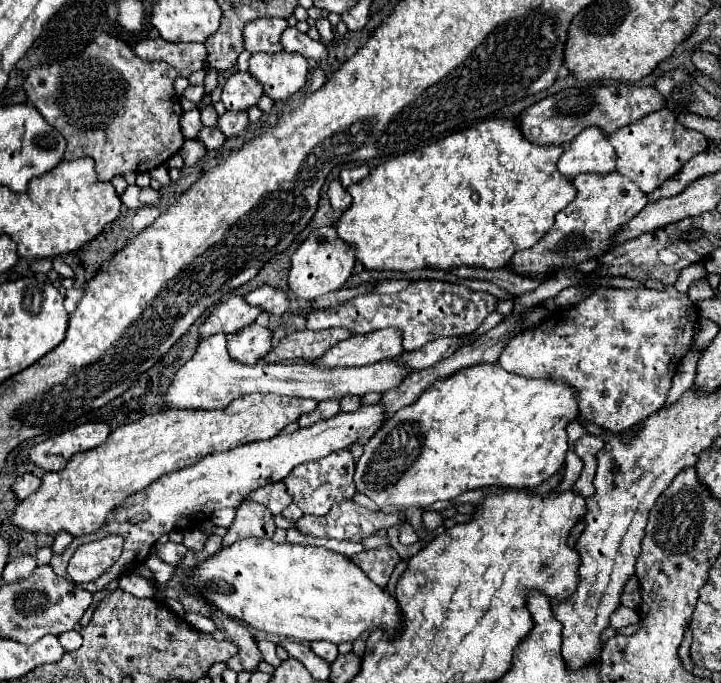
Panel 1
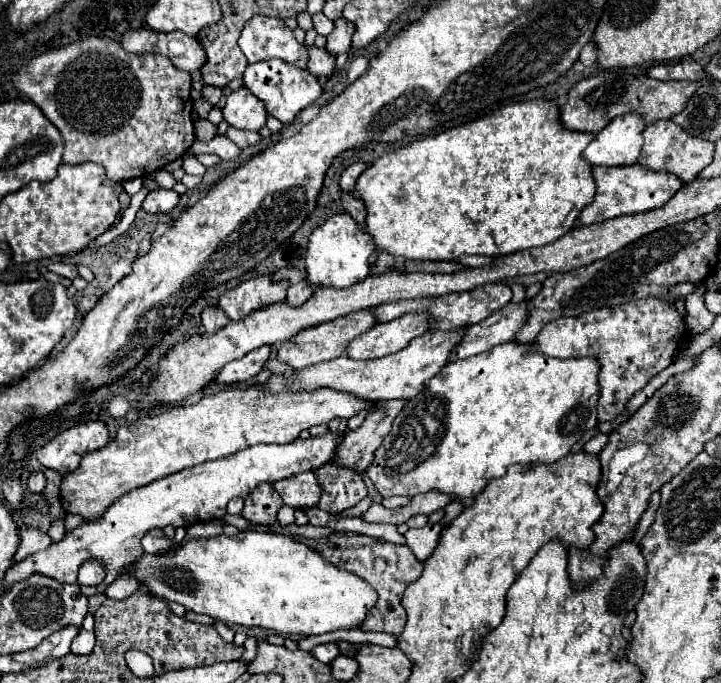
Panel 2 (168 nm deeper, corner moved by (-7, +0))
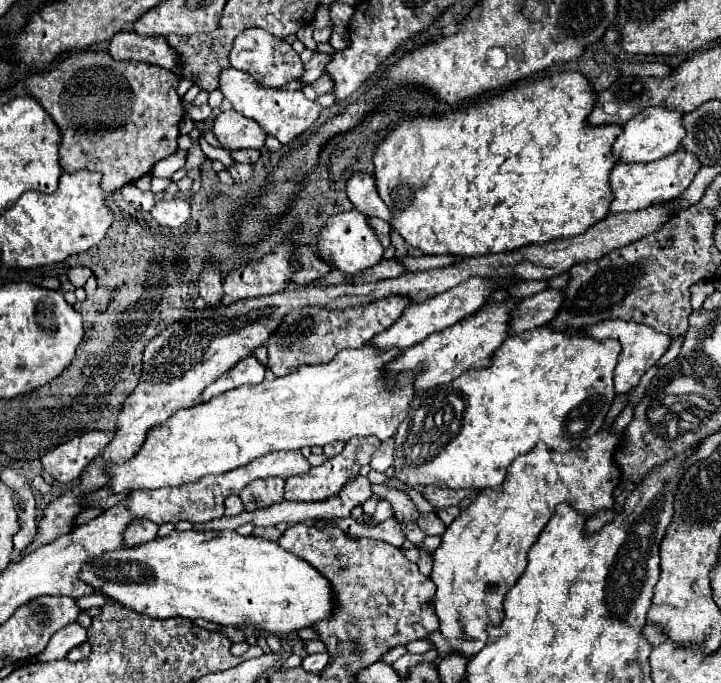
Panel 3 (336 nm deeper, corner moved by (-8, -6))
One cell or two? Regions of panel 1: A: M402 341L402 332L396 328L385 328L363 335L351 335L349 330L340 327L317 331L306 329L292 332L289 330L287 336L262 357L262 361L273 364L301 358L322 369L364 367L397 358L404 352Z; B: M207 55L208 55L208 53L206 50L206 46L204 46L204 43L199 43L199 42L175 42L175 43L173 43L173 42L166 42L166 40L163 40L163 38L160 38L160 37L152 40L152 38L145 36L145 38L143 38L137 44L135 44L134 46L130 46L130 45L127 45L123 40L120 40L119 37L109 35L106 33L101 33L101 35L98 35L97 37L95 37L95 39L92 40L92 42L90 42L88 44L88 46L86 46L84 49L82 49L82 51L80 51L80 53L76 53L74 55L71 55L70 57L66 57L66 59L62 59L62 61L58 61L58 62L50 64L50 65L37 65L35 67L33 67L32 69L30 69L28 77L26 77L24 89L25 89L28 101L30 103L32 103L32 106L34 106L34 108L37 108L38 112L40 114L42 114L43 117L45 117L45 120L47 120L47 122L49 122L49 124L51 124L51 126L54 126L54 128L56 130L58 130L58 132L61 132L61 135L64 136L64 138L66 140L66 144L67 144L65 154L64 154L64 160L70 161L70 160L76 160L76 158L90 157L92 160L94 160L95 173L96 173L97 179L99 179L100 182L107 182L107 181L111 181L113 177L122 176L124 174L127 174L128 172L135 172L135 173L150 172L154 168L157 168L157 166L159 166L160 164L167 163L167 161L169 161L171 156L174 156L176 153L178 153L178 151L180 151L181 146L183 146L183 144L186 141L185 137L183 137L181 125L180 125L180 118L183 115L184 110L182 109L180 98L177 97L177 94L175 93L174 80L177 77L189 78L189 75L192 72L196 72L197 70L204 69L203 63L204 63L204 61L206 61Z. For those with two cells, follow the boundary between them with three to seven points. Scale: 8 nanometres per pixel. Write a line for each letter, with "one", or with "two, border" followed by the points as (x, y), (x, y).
A: two, border (352, 335), (332, 345), (312, 363)
B: two, border (132, 46), (131, 48), (143, 59), (149, 61), (164, 60), (177, 72), (178, 76)

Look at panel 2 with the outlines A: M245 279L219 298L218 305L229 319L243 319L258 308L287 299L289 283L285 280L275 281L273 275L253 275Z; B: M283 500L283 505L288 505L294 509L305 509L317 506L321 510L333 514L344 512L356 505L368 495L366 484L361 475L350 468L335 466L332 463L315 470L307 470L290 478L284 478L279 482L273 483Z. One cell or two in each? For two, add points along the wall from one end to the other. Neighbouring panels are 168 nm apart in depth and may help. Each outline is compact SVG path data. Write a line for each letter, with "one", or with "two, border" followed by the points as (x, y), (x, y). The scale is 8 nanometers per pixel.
A: one
B: two, border (317, 469), (316, 475), (320, 485), (320, 497), (317, 505)

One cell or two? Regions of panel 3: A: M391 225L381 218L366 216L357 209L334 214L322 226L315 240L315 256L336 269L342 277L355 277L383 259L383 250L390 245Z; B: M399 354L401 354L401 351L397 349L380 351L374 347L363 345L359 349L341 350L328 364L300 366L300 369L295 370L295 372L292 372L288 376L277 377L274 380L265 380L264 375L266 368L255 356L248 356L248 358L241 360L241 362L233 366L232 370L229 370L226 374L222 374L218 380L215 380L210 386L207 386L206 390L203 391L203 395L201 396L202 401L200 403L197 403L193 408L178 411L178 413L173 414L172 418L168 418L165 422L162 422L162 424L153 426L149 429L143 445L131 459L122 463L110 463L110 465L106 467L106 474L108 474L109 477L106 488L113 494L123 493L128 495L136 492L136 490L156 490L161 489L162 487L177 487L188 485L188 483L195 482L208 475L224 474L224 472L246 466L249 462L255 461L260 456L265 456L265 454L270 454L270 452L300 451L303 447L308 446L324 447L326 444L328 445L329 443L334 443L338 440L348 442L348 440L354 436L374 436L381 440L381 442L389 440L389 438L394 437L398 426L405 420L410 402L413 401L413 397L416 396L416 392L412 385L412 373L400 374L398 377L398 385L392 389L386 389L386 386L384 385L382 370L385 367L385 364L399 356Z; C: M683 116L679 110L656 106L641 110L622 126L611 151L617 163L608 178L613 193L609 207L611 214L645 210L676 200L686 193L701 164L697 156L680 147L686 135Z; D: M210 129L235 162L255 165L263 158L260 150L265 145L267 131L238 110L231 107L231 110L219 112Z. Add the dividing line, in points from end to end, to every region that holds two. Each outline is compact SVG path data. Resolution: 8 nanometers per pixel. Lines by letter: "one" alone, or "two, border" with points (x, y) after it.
A: two, border (366, 216), (365, 219), (368, 225), (384, 248)
B: two, border (263, 378), (258, 383), (242, 384), (202, 401)
C: two, border (681, 148), (655, 161), (617, 164)
D: two, border (227, 149), (243, 147), (260, 149)

